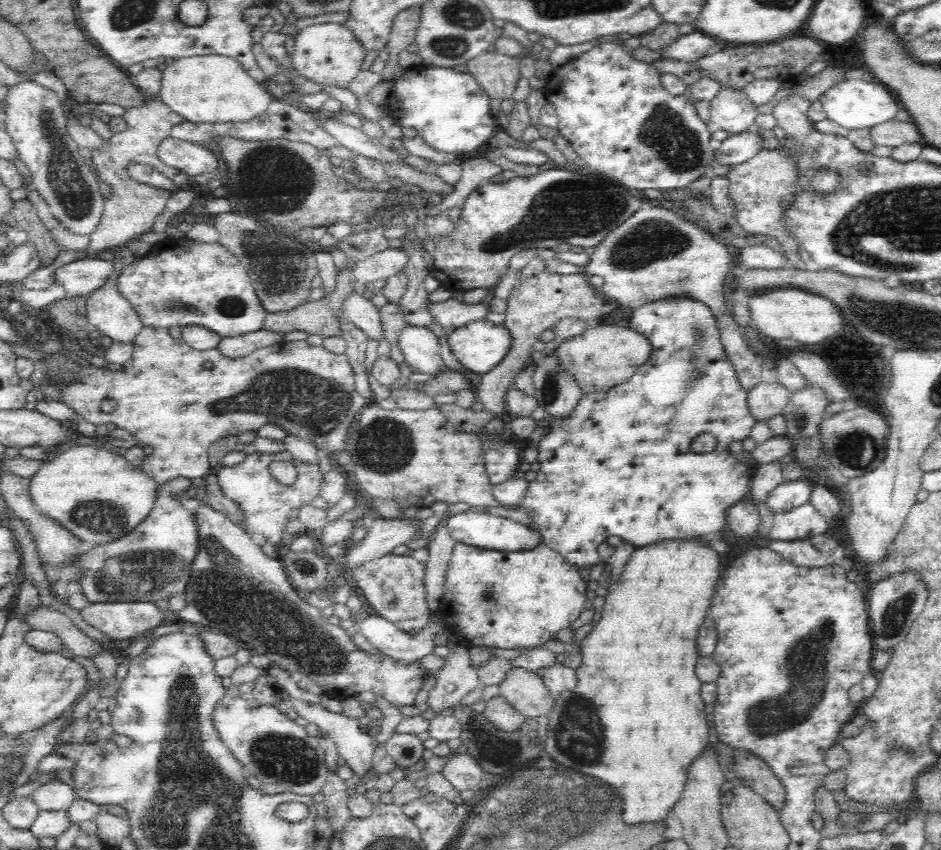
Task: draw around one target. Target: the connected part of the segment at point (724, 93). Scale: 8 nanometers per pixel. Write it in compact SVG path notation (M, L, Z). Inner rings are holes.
M721 87L720 92L709 100L709 111L709 131L726 130L730 135L744 132L758 113L757 106L750 102L745 92L730 87Z

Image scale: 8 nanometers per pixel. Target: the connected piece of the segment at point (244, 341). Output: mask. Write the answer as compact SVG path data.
M261 330L241 335L238 337L222 337L218 344L218 351L228 358L242 358L272 344L279 344L284 341L285 335L288 333L280 333L272 330Z

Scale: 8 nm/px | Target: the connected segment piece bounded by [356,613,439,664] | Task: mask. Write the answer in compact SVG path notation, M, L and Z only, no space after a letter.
M383 613L370 614L356 624L358 631L366 636L374 648L378 648L383 655L407 664L419 662L432 653L435 647L434 633L439 631L434 623L434 617L413 635L400 630L392 621L386 619Z

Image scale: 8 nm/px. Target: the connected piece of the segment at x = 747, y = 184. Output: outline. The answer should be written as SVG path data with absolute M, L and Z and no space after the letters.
M780 147L775 150L763 148L748 162L733 165L727 176L730 179L730 199L734 199L734 203L738 207L736 221L738 221L740 227L750 235L763 234L776 239L788 255L791 266L800 269L803 262L796 253L796 248L799 245L790 234L787 234L787 230L783 226L783 213L787 208L787 201L798 186L798 183L796 183L798 182L796 161L784 157Z

